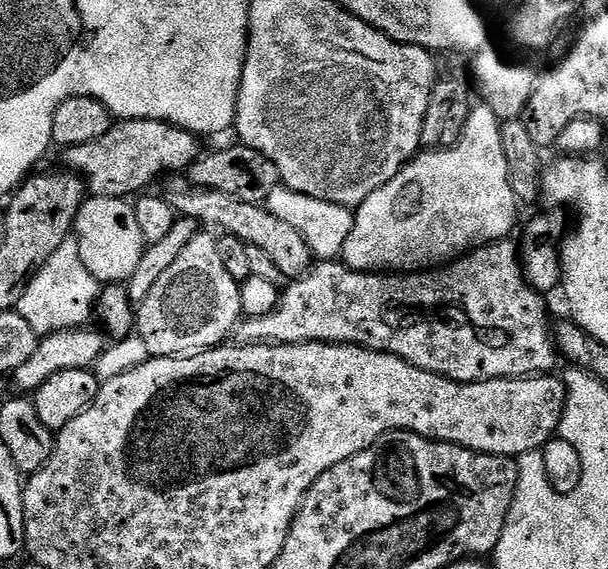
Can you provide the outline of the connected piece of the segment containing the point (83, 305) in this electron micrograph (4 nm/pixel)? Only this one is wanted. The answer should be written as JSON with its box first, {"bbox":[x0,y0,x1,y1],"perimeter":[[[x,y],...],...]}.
{"bbox":[17,236,100,339],"perimeter":[[[69,236],[61,247],[57,247],[57,251],[53,251],[53,255],[49,255],[45,267],[35,272],[21,295],[17,312],[41,339],[63,329],[82,329],[88,324],[87,320],[92,320],[100,288],[100,281],[89,271],[89,267],[85,267],[85,263],[81,263],[78,241]]]}

